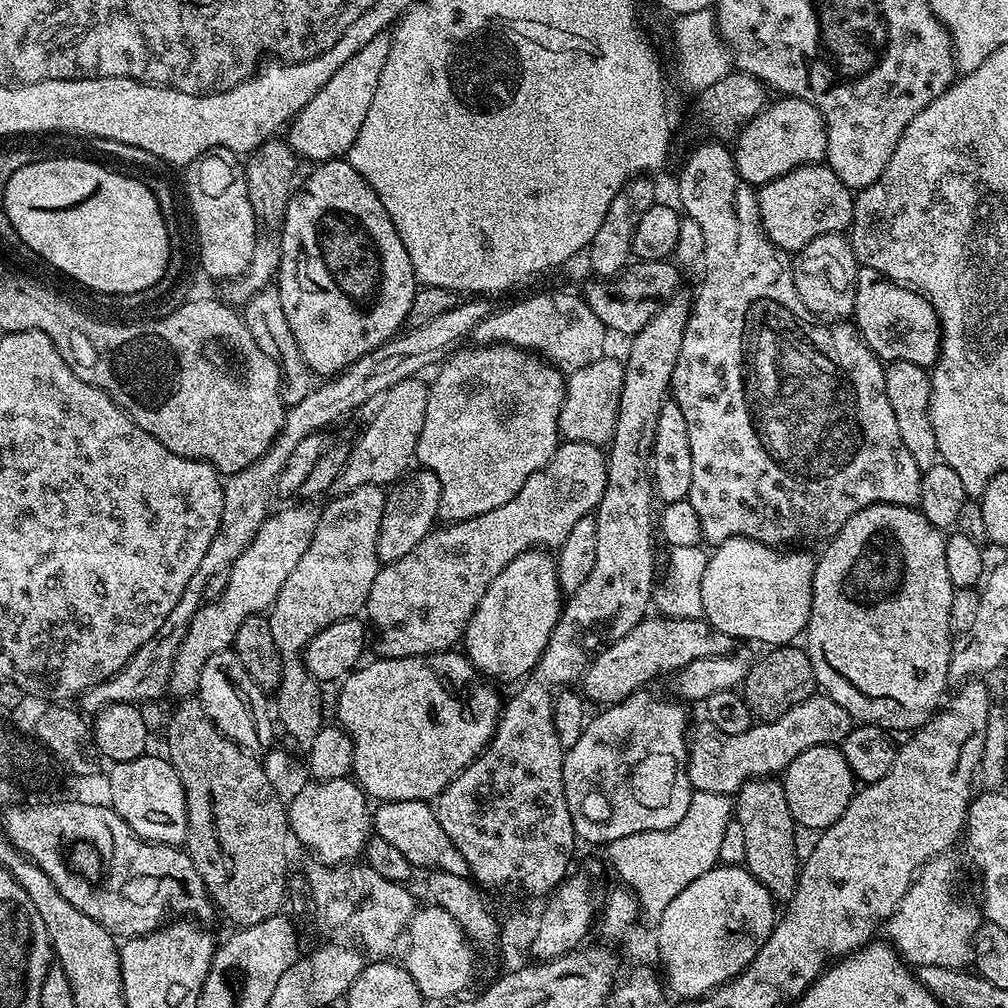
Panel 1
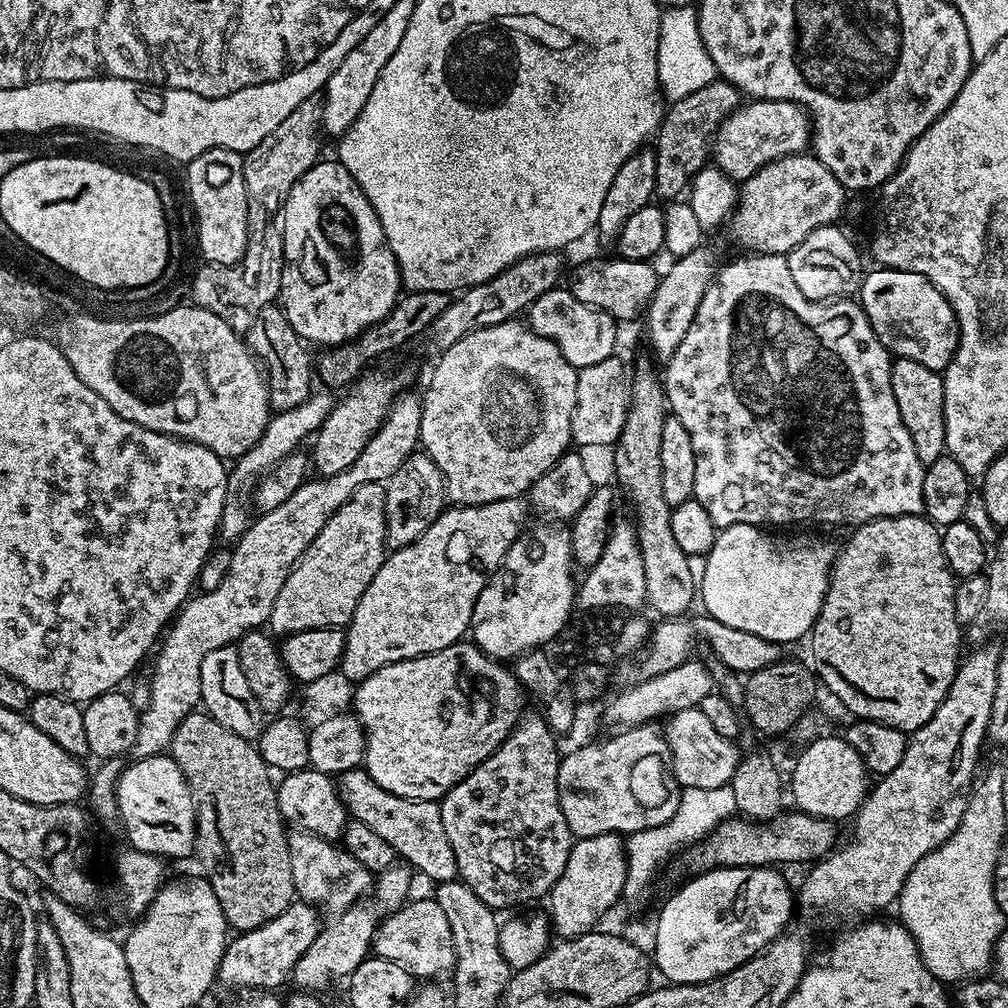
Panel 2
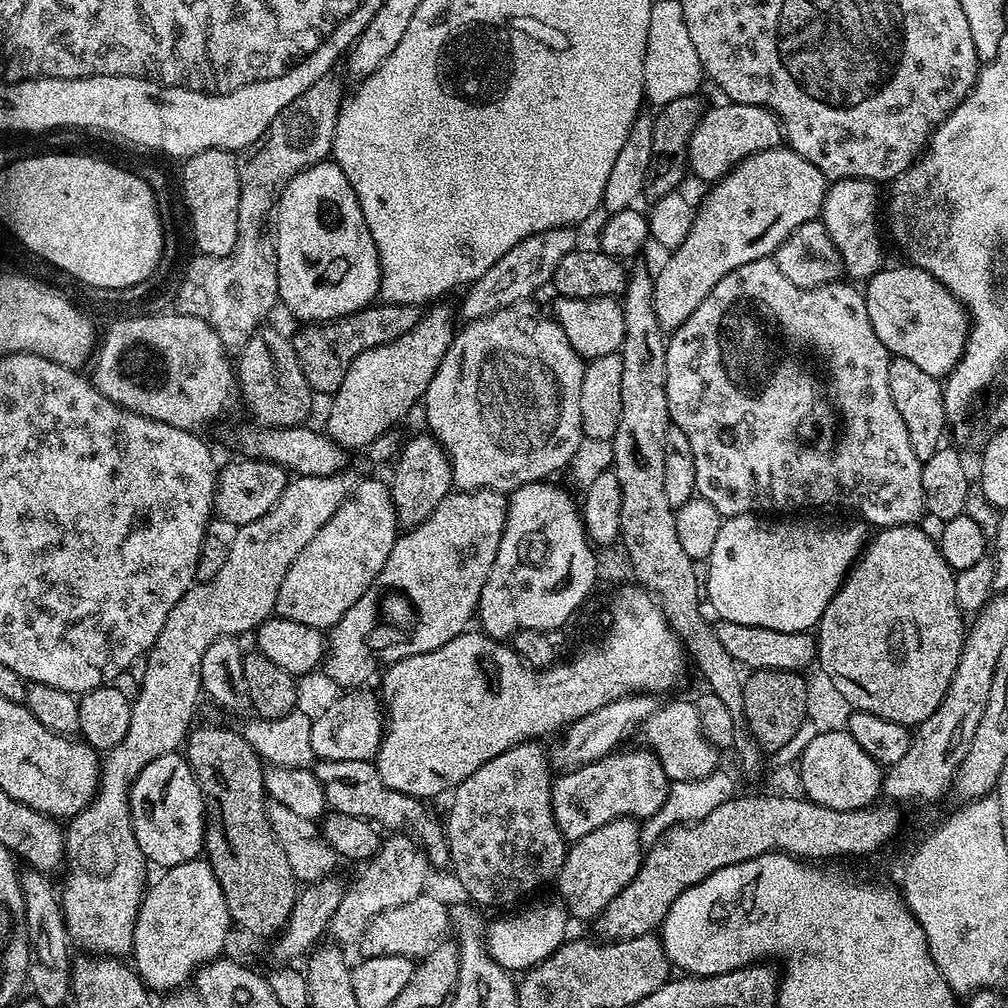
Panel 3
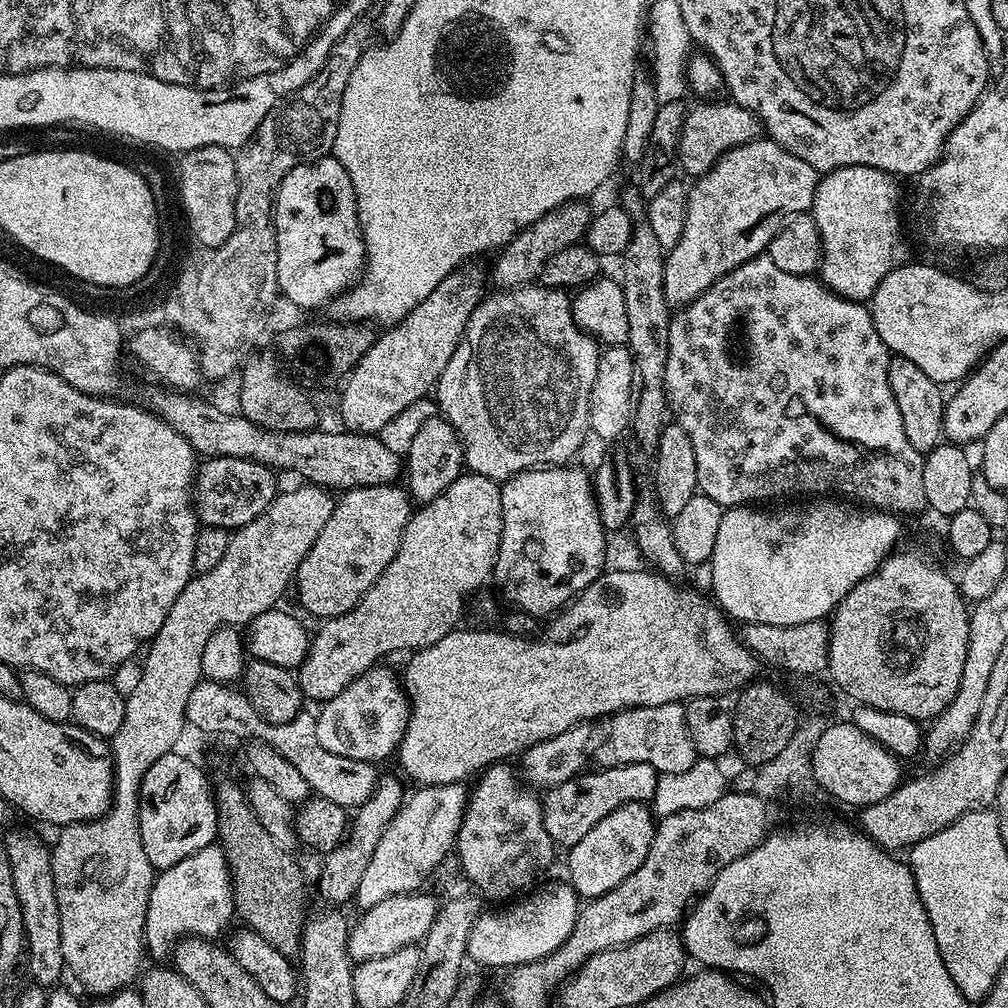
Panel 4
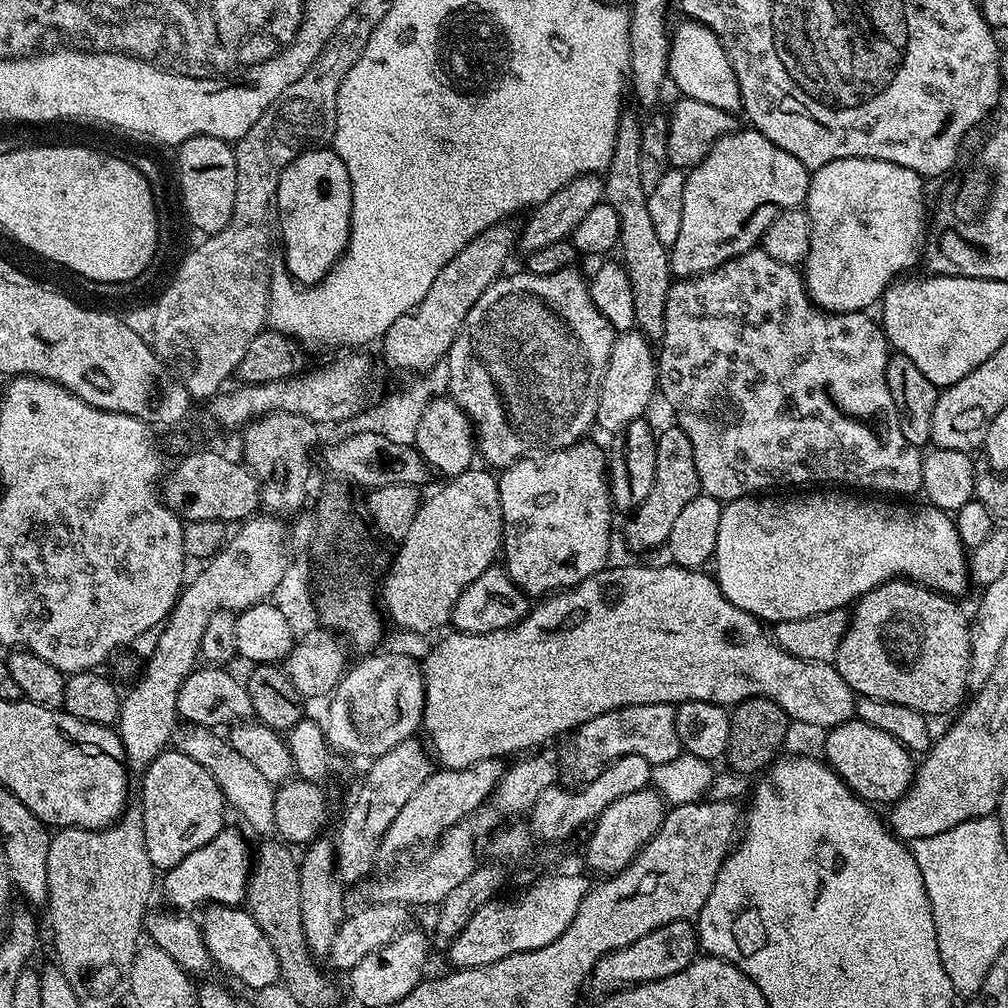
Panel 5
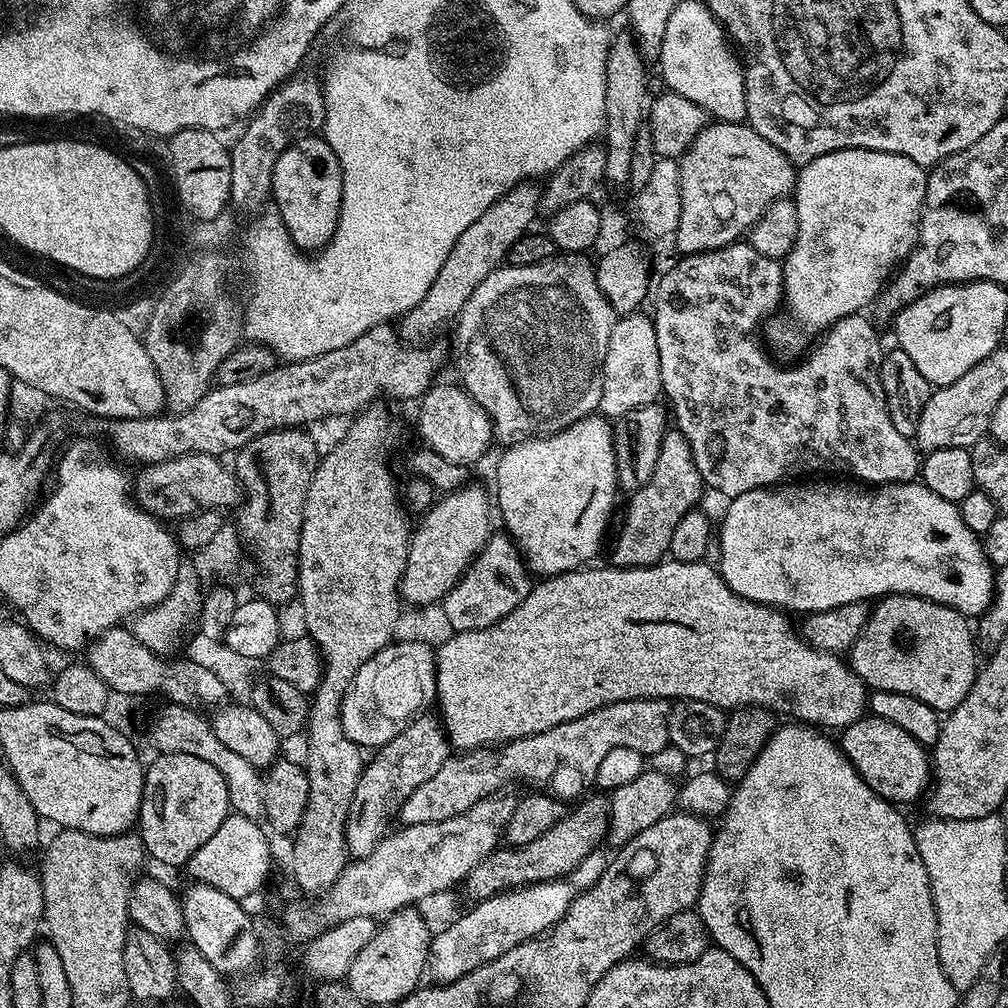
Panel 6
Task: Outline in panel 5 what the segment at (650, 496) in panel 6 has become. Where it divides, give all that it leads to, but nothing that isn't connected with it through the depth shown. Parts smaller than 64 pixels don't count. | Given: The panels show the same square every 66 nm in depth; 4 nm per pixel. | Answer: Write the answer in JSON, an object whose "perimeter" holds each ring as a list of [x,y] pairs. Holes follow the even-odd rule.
{"perimeter":[[[671,426],[663,433],[662,431],[656,438],[656,477],[654,486],[650,494],[640,503],[639,508],[631,513],[632,521],[628,524],[628,544],[636,552],[644,552],[647,548],[656,548],[667,545],[668,535],[671,528],[674,527],[674,521],[678,514],[682,514],[685,508],[695,496],[701,495],[700,479],[698,478],[698,466],[694,466],[694,446],[690,446],[690,438],[678,426]]]}

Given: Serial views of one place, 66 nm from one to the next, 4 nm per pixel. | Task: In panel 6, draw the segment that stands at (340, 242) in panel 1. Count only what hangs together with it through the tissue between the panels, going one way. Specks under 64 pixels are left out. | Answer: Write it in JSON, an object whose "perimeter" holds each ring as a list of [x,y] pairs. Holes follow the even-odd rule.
{"perimeter":[[[301,135],[278,158],[272,179],[272,200],[280,221],[301,252],[315,254],[327,247],[340,218],[342,170],[334,150],[319,135]]]}

